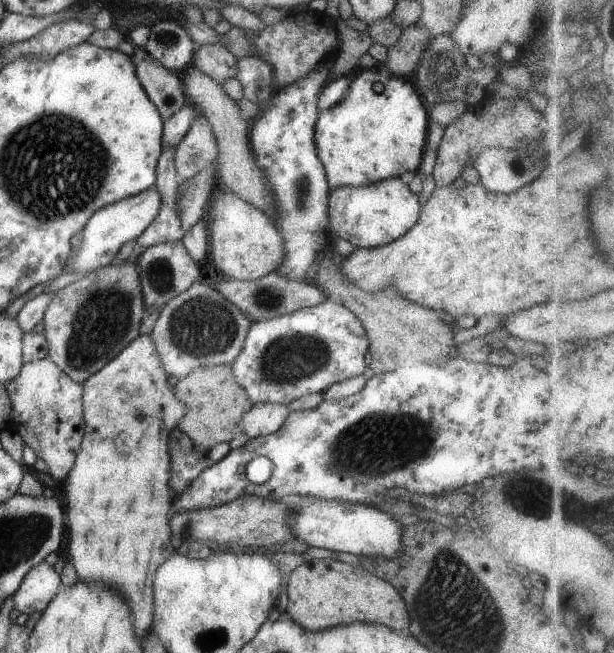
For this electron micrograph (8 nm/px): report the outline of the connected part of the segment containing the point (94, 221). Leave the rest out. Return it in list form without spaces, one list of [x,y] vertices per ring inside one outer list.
[[[156,186],[151,189],[142,191],[137,195],[119,200],[111,205],[106,205],[98,209],[84,226],[82,234],[82,243],[71,252],[69,259],[71,262],[70,272],[86,272],[87,270],[94,271],[95,268],[100,268],[116,262],[116,254],[123,244],[138,238],[144,232],[144,229],[156,218],[160,212],[162,204],[160,191]]]

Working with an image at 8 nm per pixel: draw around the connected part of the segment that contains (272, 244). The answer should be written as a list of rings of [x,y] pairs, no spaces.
[[[226,189],[225,194],[218,194],[218,190],[214,190],[214,196],[208,206],[207,222],[208,234],[211,239],[210,254],[212,254],[212,262],[214,266],[226,274],[226,278],[238,279],[241,281],[251,281],[263,277],[268,273],[275,272],[286,256],[284,239],[279,230],[275,227],[275,223],[271,218],[259,208],[246,202],[241,196]]]

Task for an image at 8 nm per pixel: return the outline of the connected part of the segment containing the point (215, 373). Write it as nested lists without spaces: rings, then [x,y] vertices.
[[[232,365],[198,367],[175,385],[175,395],[187,406],[187,413],[177,428],[187,434],[194,445],[211,450],[221,442],[230,442],[242,432],[241,418],[253,405],[244,387],[237,381]]]

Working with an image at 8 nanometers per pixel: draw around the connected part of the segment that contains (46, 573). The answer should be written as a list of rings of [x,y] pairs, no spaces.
[[[42,561],[33,566],[18,590],[12,595],[13,605],[22,614],[43,613],[62,585],[54,565]]]

